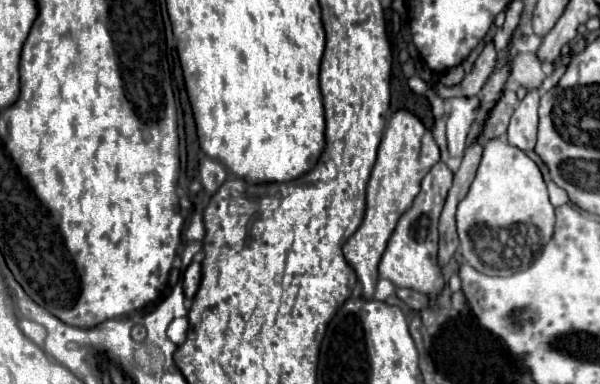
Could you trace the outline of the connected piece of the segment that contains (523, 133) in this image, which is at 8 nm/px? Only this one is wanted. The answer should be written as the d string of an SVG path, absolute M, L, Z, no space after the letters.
M528 90L526 98L518 104L508 126L508 142L520 150L532 150L538 134L538 100L540 90Z

